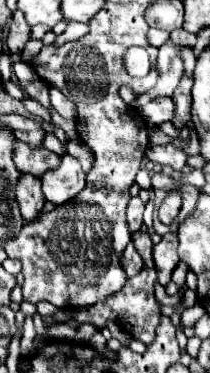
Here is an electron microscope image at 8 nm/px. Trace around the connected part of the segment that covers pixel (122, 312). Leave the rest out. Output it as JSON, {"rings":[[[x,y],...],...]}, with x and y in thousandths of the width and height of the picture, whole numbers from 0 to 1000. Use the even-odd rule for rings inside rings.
{"rings":[[[652,622],[633,633],[633,649],[662,670],[662,681],[681,686],[690,697],[690,718],[605,751],[605,761],[576,772],[576,783],[557,783],[557,794],[519,794],[519,804],[490,804],[481,815],[452,815],[443,826],[405,826],[405,831],[348,831],[338,847],[357,863],[395,869],[395,863],[424,863],[462,879],[500,879],[500,863],[510,858],[538,858],[557,869],[576,869],[633,906],[671,912],[681,922],[719,922],[738,912],[738,879],[757,869],[757,847],[767,847],[767,831],[757,831],[757,815],[738,804],[738,788],[729,788],[729,761],[748,751],[748,735],[738,735],[738,718],[729,718],[729,702],[719,702],[719,638],[681,622]]]}

